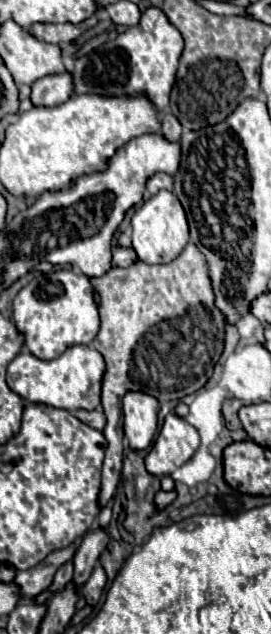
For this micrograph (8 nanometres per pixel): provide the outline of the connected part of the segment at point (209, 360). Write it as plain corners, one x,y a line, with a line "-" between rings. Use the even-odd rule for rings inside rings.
189,243
183,253
167,263
167,265
147,265
143,261
133,263
127,269
109,269
101,279
91,279
93,289
99,293
99,315
101,315
101,329
93,341
93,347
103,355
105,359
105,375
103,375
103,387
101,387
101,405
107,415
107,425
103,429
103,435
107,439
107,451
103,461
103,485
99,493
99,503
105,505
121,479
121,459
123,459
123,421
121,421
121,399
129,391
143,391
147,395
153,395
159,403
183,399
185,395
191,395
205,387
209,377
213,375
213,367
219,361
223,347
225,347
225,317
221,311
213,307
213,287
209,279
209,265
205,263
205,255
201,255
199,247
195,243
-
181,325
181,331
185,327
185,337
181,339
177,331
177,339
173,339
173,327

